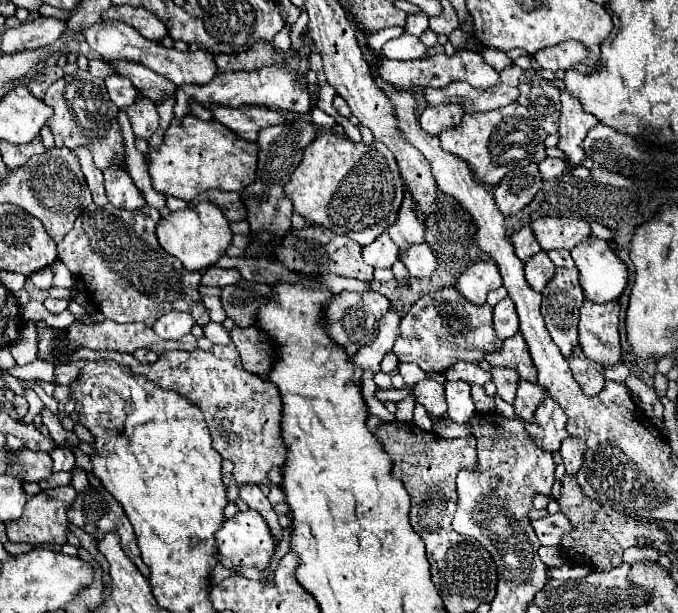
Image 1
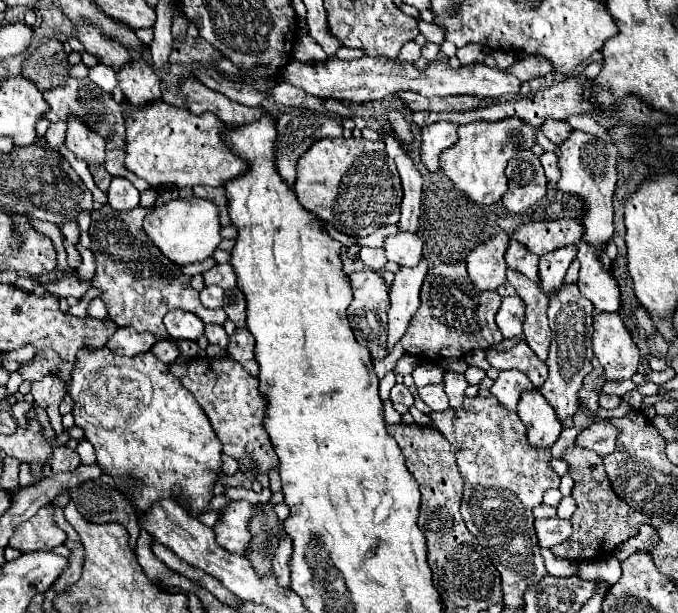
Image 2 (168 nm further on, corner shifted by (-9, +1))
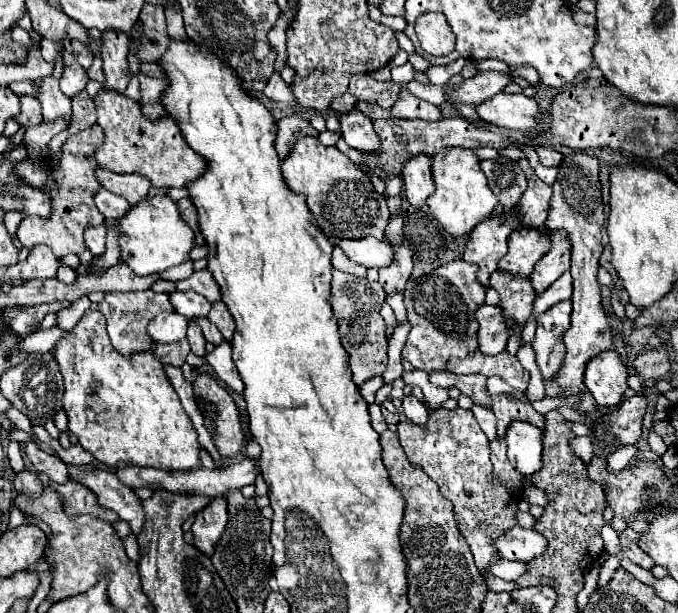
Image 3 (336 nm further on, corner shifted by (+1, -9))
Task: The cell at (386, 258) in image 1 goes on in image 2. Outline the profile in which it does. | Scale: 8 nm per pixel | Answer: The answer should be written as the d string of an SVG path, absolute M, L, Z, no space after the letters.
M362 247L360 249L360 261L372 271L382 271L384 265L388 263L384 249L372 249L372 247Z

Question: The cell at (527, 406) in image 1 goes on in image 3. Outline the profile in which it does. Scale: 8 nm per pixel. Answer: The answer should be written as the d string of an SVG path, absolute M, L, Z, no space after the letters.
M514 421L506 433L508 461L522 475L534 475L542 465L542 431L524 421Z

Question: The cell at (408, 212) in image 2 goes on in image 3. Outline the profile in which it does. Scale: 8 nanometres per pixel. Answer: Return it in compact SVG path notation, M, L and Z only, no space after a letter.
M356 111L340 113L340 127L342 127L342 139L360 151L374 153L378 149L378 135L372 129L372 121Z

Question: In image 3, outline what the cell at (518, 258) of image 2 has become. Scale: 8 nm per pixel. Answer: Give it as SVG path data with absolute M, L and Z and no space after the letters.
M494 271L490 275L490 287L494 287L500 295L498 307L506 323L512 327L514 323L524 325L532 317L534 307L534 287L526 277L508 275L502 271Z

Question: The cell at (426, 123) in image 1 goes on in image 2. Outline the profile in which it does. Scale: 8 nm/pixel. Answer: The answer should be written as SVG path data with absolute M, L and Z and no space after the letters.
M436 121L434 125L426 125L422 129L422 163L428 171L438 171L438 157L446 147L452 147L454 141L458 141L458 125Z

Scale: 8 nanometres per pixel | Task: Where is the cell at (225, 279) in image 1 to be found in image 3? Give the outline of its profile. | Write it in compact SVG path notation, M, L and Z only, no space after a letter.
M204 269L204 271L192 273L190 279L176 281L176 289L178 289L178 291L188 291L188 289L192 289L192 291L204 295L206 299L210 299L210 289L214 287L214 283L216 283L216 281L214 281L212 273L210 273L208 269Z

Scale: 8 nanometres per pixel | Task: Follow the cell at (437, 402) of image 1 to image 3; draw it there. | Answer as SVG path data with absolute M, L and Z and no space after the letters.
M406 395L404 401L402 401L402 409L404 409L404 415L412 421L412 423L418 423L418 425L424 425L428 421L428 409L414 397L414 395Z

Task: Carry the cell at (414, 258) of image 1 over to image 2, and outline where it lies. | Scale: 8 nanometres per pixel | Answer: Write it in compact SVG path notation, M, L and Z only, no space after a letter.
M414 233L390 235L384 243L386 257L402 267L414 267L424 261L424 243Z

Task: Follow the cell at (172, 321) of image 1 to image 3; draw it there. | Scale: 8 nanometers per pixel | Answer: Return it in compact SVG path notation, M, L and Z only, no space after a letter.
M160 313L148 323L148 335L156 343L176 343L186 337L188 319L178 313Z

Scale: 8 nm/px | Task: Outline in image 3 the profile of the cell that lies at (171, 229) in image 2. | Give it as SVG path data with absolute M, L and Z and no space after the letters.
M168 195L144 197L140 203L130 207L124 217L120 217L118 229L120 229L118 243L122 249L122 261L136 275L162 273L174 265L180 265L188 261L188 253L194 247L194 233L180 219L178 207Z

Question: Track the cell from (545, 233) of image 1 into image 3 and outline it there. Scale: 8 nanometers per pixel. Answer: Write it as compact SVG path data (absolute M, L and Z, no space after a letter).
M514 229L508 237L508 253L500 259L498 271L528 277L532 267L550 251L550 239L532 229Z

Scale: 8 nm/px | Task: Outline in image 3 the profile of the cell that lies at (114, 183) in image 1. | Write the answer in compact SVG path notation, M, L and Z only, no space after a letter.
M100 189L98 191L98 195L96 195L96 207L100 209L100 213L104 215L104 217L108 217L108 219L120 219L126 211L128 211L128 201L124 199L124 197L120 197L120 195L114 195L114 193L110 193L108 189Z

